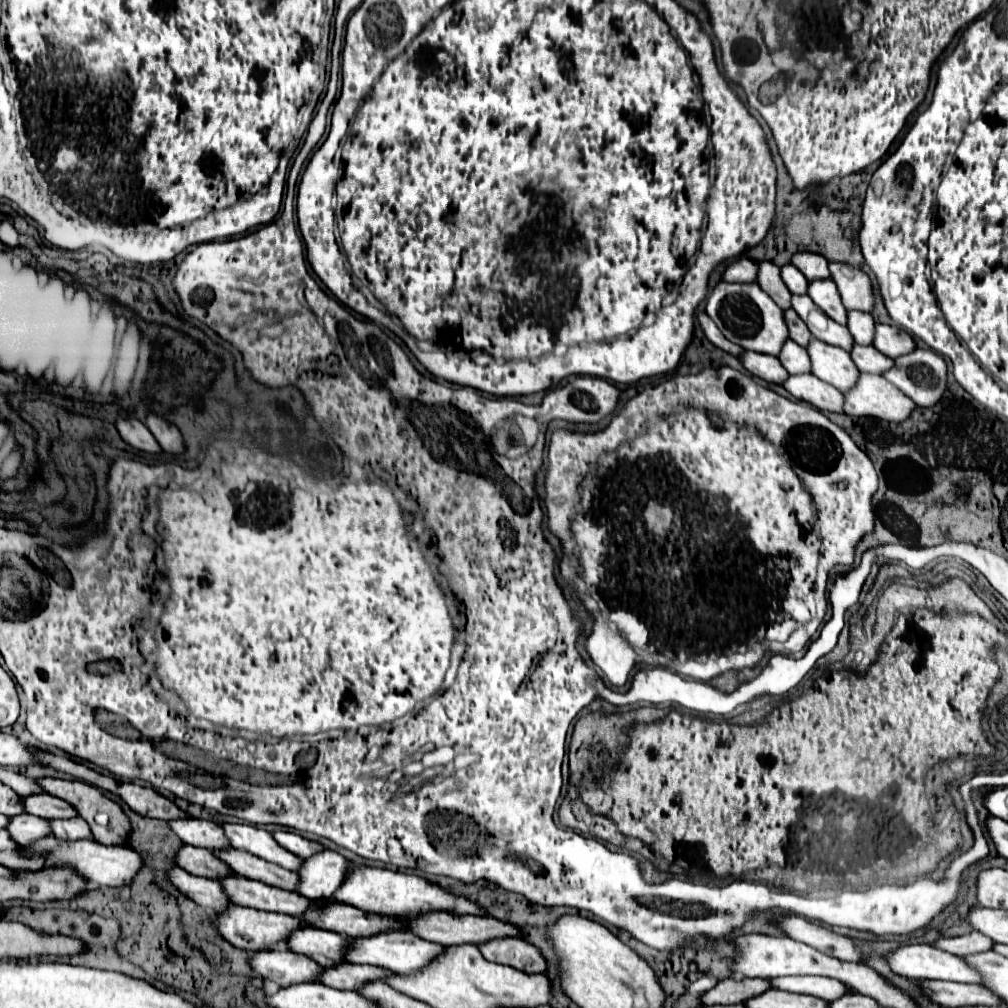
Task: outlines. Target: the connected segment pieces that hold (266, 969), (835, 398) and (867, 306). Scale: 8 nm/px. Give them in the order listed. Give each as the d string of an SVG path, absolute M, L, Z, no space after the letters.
M287 948L249 952L247 964L261 978L273 980L279 986L291 986L297 982L315 982L317 974L323 970L311 958L293 954Z
M791 374L781 384L797 400L805 400L825 412L841 412L841 392L813 374Z
M831 262L829 264L831 280L837 284L841 302L847 310L871 312L873 308L873 290L867 274L849 264Z

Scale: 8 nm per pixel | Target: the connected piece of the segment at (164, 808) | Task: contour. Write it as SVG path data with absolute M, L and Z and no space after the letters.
M121 782L115 790L115 794L139 816L147 818L159 818L159 820L173 820L173 818L185 818L187 814L179 810L171 800L163 798L151 788L141 788L131 782Z

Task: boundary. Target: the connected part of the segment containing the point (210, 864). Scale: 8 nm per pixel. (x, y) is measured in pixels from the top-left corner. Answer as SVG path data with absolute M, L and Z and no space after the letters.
M181 846L179 852L175 854L175 862L179 868L187 870L189 874L203 876L203 878L221 878L225 874L233 874L219 858L205 848L195 848L195 846Z

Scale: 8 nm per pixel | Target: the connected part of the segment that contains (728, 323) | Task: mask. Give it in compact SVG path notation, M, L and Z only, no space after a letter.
M719 282L707 296L705 312L717 324L725 338L729 338L733 344L745 350L777 356L777 350L781 350L781 342L789 338L785 330L783 310L753 282L743 284Z

